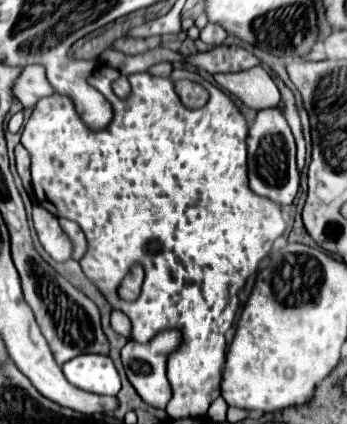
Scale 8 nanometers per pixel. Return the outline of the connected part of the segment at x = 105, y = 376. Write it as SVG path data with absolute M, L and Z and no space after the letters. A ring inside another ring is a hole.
M83 354L63 364L65 378L87 392L117 396L121 390L119 374L109 356L99 354Z

